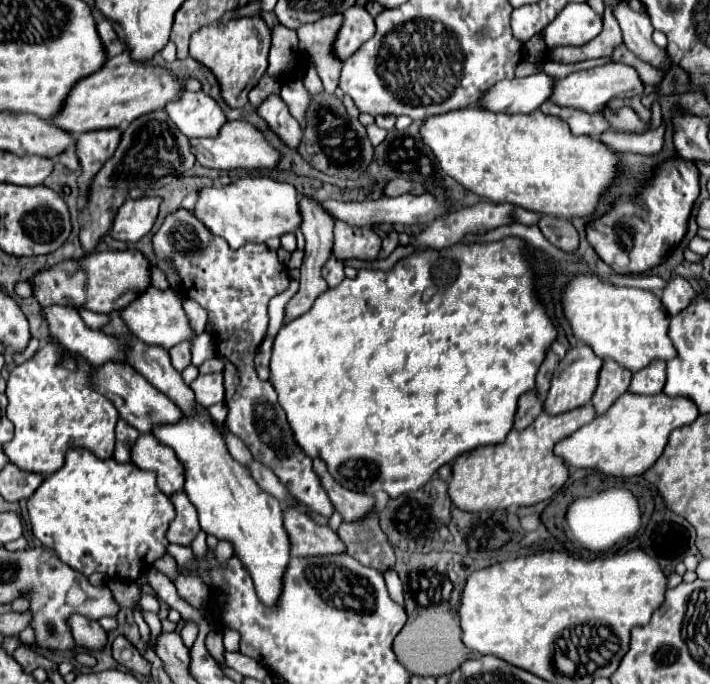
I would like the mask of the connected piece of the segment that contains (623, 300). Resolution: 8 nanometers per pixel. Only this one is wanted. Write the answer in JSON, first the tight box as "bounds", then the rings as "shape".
{"bounds":[560,272,676,372],"shape":[[[576,272],[564,286],[560,302],[572,334],[578,340],[590,346],[596,356],[618,354],[600,358],[612,358],[624,368],[638,372],[656,358],[666,362],[676,356],[676,350],[668,340],[668,314],[664,312],[660,298],[650,290],[614,286],[612,282],[600,280],[596,272]]]}

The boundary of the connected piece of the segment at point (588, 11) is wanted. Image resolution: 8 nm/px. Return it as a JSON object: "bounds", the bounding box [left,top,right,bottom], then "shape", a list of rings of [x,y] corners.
{"bounds":[542,4,602,50],"shape":[[[568,4],[548,28],[542,38],[548,50],[558,46],[584,46],[602,32],[600,16],[588,4]]]}

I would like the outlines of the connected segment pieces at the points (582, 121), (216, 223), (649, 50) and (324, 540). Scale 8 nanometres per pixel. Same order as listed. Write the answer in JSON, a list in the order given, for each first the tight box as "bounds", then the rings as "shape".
[{"bounds":[540,102,608,136],"shape":[[[544,102],[540,108],[544,114],[552,114],[562,118],[564,122],[570,124],[574,134],[586,134],[586,136],[600,136],[604,130],[608,130],[608,120],[604,120],[604,112],[588,114],[576,108],[562,108],[554,102]]]},{"bounds":[194,178,302,248],"shape":[[[240,178],[228,186],[208,186],[198,190],[194,216],[214,234],[224,238],[230,248],[288,234],[302,222],[298,212],[298,192],[294,186],[272,178]]]},{"bounds":[614,2,670,72],"shape":[[[620,2],[614,8],[614,18],[620,24],[622,40],[628,46],[628,50],[632,50],[640,60],[650,62],[652,66],[660,66],[660,68],[664,68],[668,72],[670,58],[668,58],[666,50],[658,48],[652,42],[654,28],[652,28],[652,24],[648,20],[648,14],[628,8],[628,2]]]},{"bounds":[284,508,344,556],"shape":[[[284,508],[284,530],[290,538],[290,556],[328,556],[344,552],[344,544],[328,526],[316,524],[308,514]]]}]

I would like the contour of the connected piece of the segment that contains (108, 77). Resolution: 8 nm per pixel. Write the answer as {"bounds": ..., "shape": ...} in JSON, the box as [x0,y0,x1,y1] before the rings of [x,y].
{"bounds":[50,52,182,136],"shape":[[[122,52],[120,56],[106,60],[106,64],[92,76],[78,80],[72,86],[72,92],[68,92],[68,100],[64,100],[64,112],[50,122],[56,124],[56,128],[64,128],[64,132],[72,132],[72,136],[88,130],[118,128],[154,108],[164,108],[170,100],[176,100],[182,90],[182,84],[170,76],[170,72],[156,66],[136,64],[128,52]]]}

